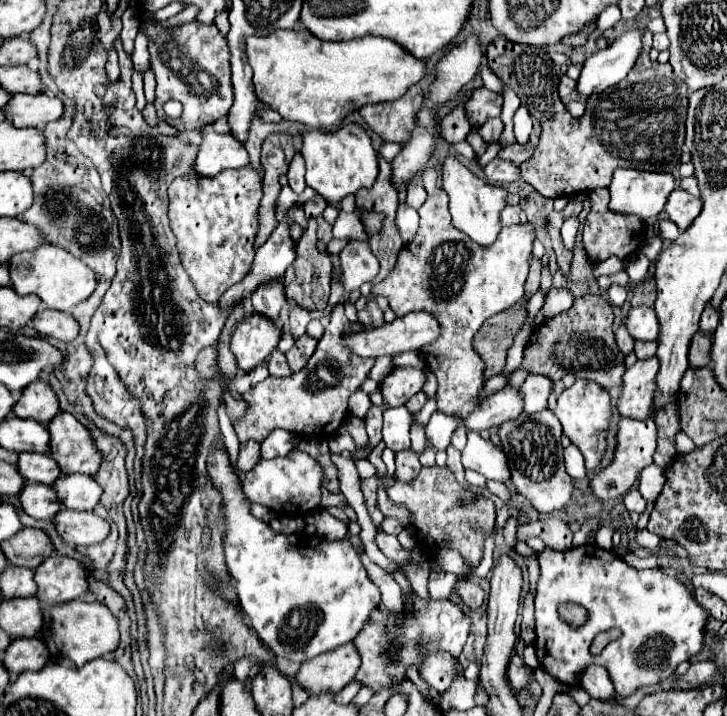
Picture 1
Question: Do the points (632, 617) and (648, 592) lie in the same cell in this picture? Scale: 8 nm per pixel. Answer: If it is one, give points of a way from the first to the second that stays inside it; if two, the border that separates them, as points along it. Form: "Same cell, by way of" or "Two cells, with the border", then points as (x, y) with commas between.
Same cell, by way of (638, 605)

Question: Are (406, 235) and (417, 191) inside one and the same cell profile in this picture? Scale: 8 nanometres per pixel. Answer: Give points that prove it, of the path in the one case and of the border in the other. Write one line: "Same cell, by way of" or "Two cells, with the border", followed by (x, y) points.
Two cells, with the border (407, 188), (407, 197), (405, 197), (405, 205), (408, 205), (409, 207), (418, 210)

